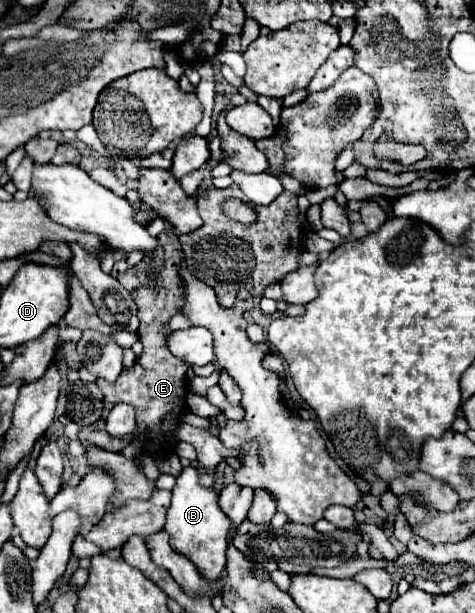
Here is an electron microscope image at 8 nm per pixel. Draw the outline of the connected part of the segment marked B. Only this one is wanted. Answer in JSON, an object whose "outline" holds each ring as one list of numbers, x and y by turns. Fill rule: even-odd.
{"outline":[[183,469,173,487,173,501,167,511,165,531,171,535,173,551,185,555,191,563,195,563,197,571,205,581,215,581,225,571,225,549,229,535,229,519,217,505,219,489,199,485,197,469]]}

